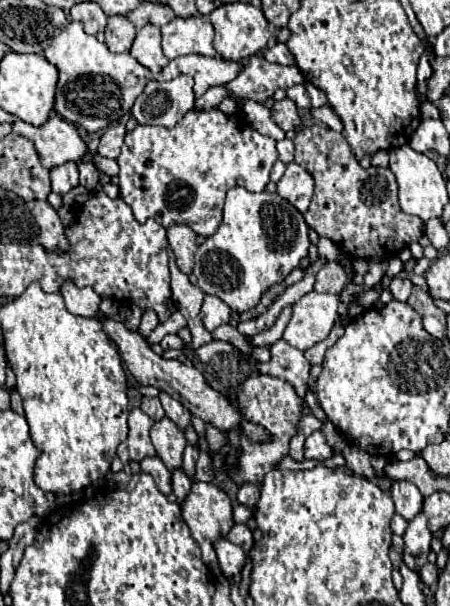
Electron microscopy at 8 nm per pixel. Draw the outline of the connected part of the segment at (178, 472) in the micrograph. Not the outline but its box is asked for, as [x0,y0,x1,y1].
[172,469,192,503]

